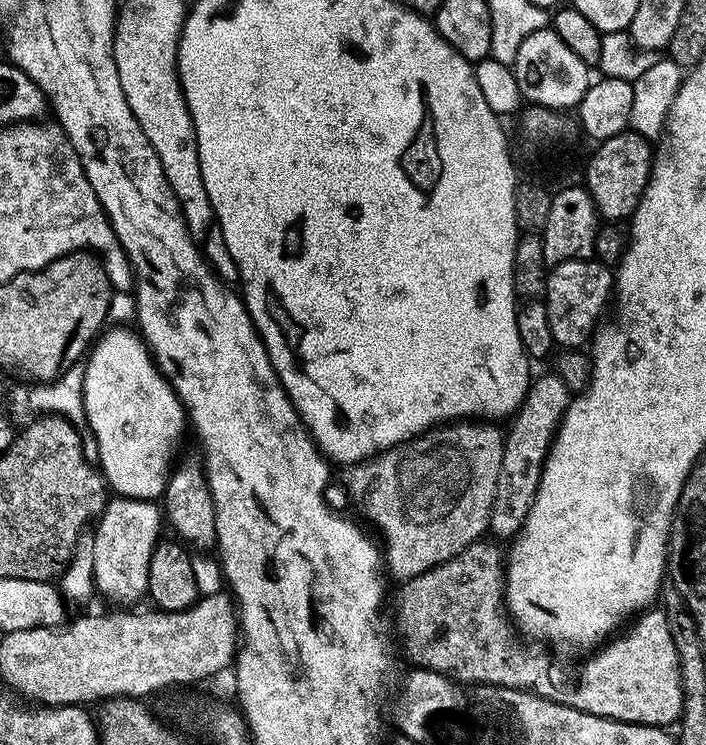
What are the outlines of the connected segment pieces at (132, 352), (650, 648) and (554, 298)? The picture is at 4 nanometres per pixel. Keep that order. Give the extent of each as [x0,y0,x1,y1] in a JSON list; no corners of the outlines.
[[81,327,186,502],[392,538,684,728],[542,260,613,350]]

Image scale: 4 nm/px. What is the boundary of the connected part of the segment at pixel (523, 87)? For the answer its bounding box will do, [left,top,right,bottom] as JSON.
[514,30,590,110]

